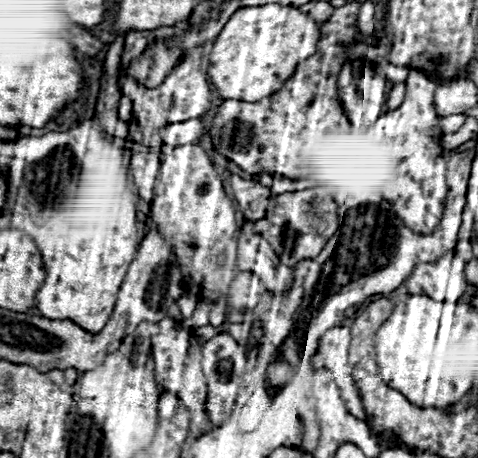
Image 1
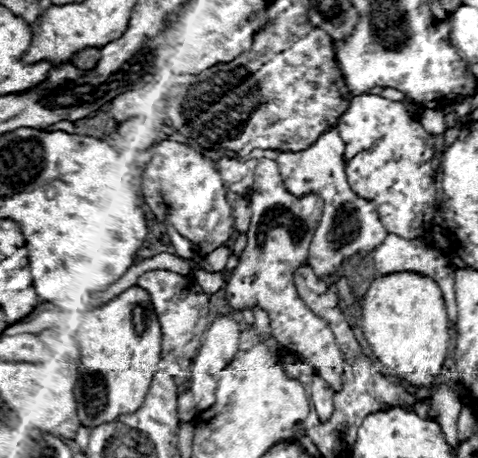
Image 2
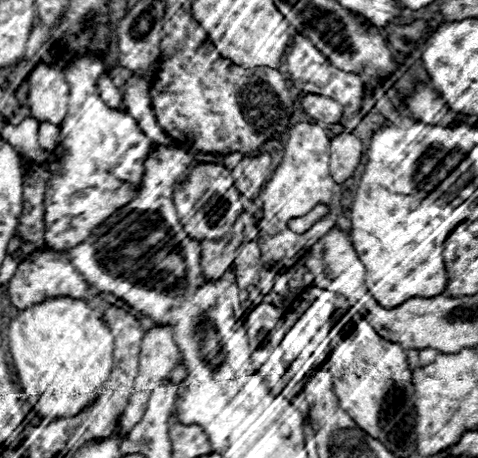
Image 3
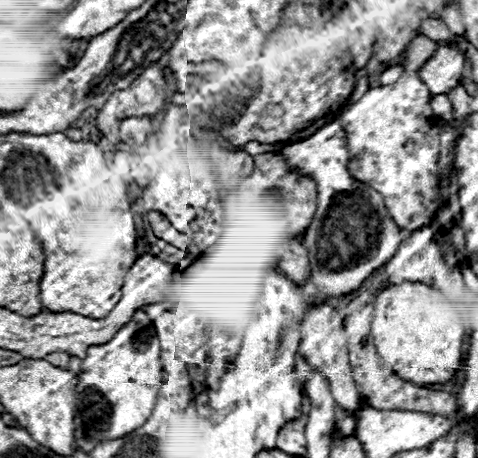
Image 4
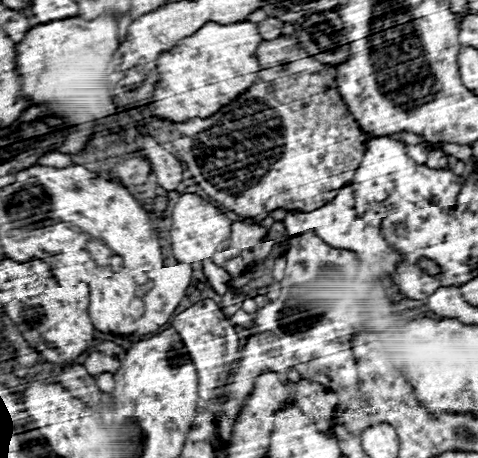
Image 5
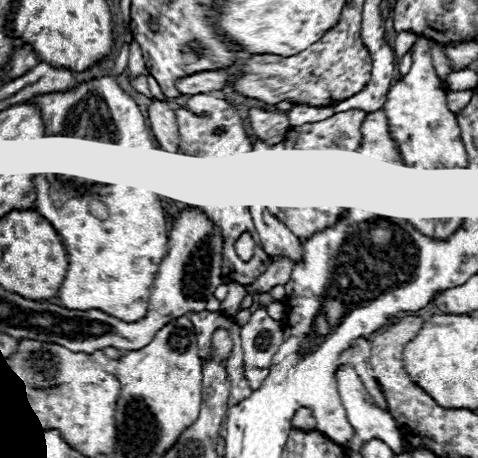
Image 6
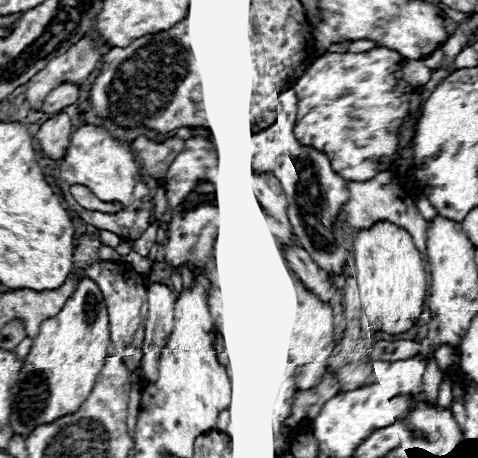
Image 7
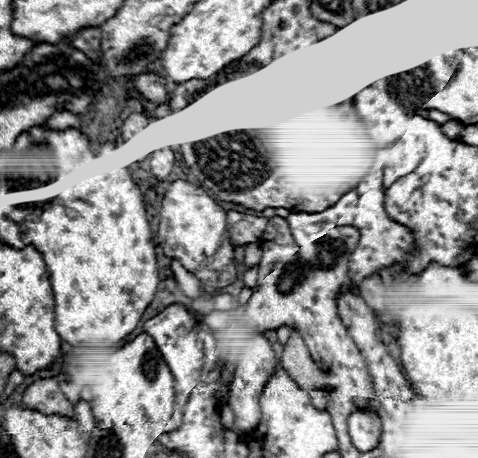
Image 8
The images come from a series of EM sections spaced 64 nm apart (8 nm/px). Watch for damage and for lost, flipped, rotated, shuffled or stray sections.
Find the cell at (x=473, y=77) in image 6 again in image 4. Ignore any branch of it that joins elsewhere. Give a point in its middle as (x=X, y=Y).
(x=441, y=104)

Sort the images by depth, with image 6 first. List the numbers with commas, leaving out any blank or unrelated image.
6, 1, 3, 4, 7, 2, 8, 5

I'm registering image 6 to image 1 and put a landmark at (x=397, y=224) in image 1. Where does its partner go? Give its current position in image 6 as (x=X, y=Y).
(x=417, y=240)

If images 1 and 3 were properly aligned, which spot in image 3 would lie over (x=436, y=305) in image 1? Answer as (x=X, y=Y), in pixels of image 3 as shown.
(x=46, y=311)

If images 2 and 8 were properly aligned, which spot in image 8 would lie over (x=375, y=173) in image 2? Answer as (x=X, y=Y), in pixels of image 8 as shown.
(x=417, y=195)

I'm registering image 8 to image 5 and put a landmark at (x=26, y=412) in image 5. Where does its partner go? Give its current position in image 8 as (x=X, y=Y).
(x=4, y=432)

